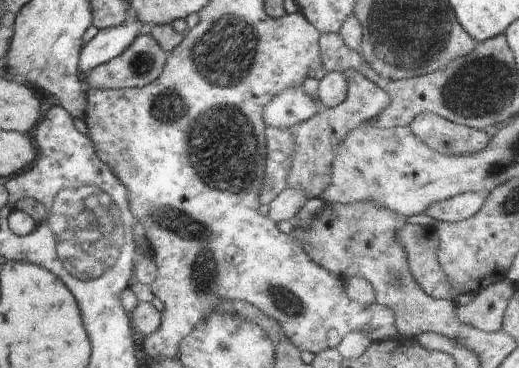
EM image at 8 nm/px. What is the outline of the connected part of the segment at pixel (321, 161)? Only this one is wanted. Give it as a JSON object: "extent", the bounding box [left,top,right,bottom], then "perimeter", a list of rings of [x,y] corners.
{"extent":[288,70,389,199],"perimeter":[[[357,70],[343,72],[349,81],[348,96],[340,105],[324,108],[314,118],[292,128],[294,152],[289,168],[288,187],[300,189],[307,199],[318,198],[331,183],[333,160],[339,151],[338,146],[345,136],[354,129],[377,117],[389,103],[389,94],[376,86]]]}

